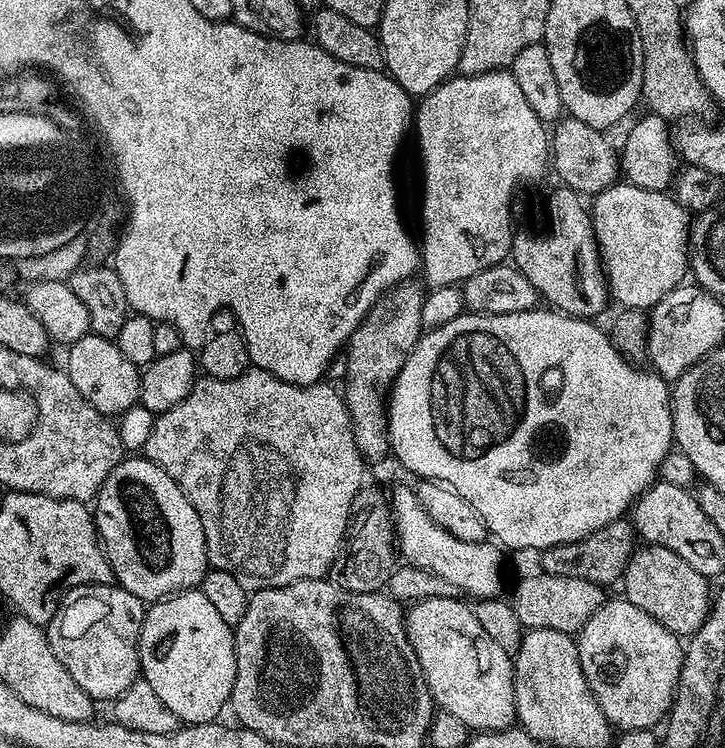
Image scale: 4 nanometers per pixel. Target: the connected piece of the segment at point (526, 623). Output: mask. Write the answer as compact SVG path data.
M537 571L537 576L524 576L510 595L510 603L524 630L558 630L569 634L579 633L589 618L602 607L605 589L594 582L580 578L562 578Z

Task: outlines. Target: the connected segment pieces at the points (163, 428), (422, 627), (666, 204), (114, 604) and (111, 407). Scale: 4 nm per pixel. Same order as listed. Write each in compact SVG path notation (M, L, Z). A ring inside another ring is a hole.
M255 366L249 367L248 371L243 372L238 378L216 380L213 376L204 376L197 379L194 390L190 390L190 394L186 394L186 398L178 402L174 410L161 412L153 419L150 438L146 438L142 455L144 459L152 460L158 466L162 466L162 470L166 470L166 474L170 474L174 482L178 482L190 506L194 506L202 522L202 530L208 547L209 565L218 570L226 570L226 574L234 574L234 578L242 582L242 586L249 594L263 588L290 586L299 580L319 580L327 577L349 531L350 521L354 516L356 496L366 484L364 480L366 461L360 455L358 446L354 442L354 430L348 408L344 405L343 395L337 389L335 392L328 382L287 384L279 380L277 376L263 372L261 368Z
M454 598L417 600L406 612L410 646L418 654L432 703L476 732L513 727L516 720L513 657L482 630L473 609L464 603L463 599Z
M617 182L591 197L590 215L600 247L600 263L608 277L608 291L611 299L620 303L621 309L651 310L670 290L685 283L690 272L690 213L672 194L667 191L651 192L627 182Z
M115 583L83 584L65 592L60 608L46 625L48 645L52 647L58 662L70 670L70 678L74 678L74 682L78 682L78 686L82 686L82 690L86 690L93 701L114 702L123 692L130 690L135 680L141 679L140 631L144 625L145 611L145 601Z
M89 334L67 345L66 352L66 371L70 382L74 382L74 390L78 390L80 397L90 402L94 410L109 418L119 418L139 405L141 369L136 368L122 350L118 350L115 339Z

